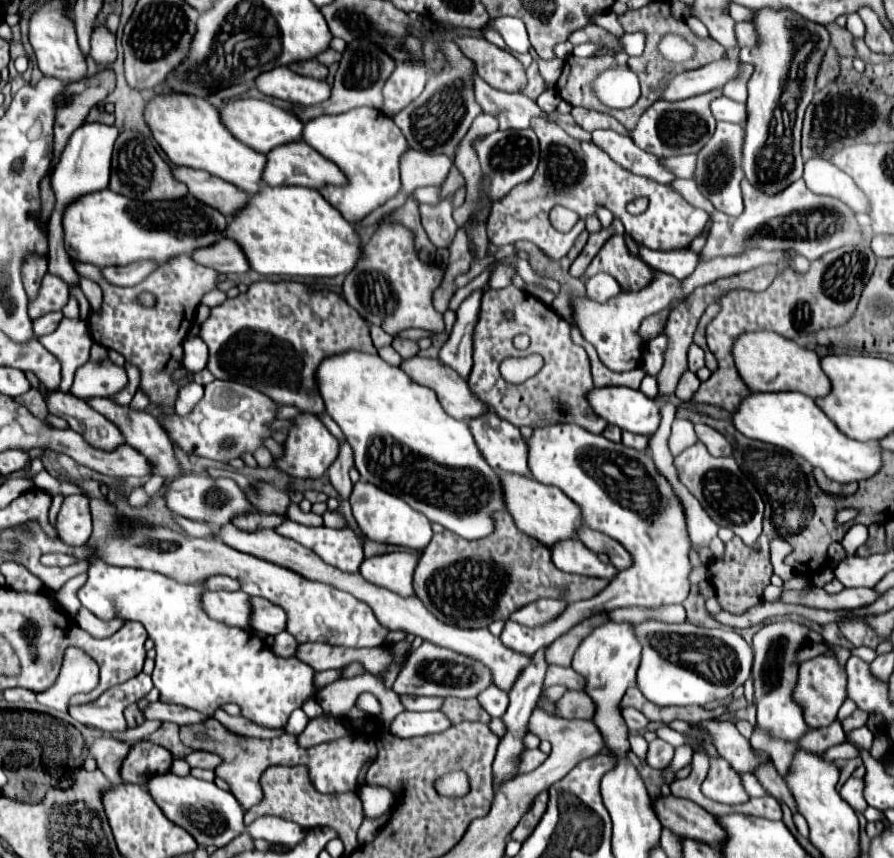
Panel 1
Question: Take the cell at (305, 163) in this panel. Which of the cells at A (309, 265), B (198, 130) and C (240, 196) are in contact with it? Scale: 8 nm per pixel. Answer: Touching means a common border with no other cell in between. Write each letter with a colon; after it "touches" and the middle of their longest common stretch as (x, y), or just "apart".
A: touches (292, 185)
B: touches (264, 169)
C: apart

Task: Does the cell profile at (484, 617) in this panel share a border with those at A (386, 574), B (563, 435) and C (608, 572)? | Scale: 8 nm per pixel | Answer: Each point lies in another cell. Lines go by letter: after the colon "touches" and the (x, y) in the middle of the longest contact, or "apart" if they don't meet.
A: touches (413, 573)
B: touches (591, 597)
C: touches (573, 573)

